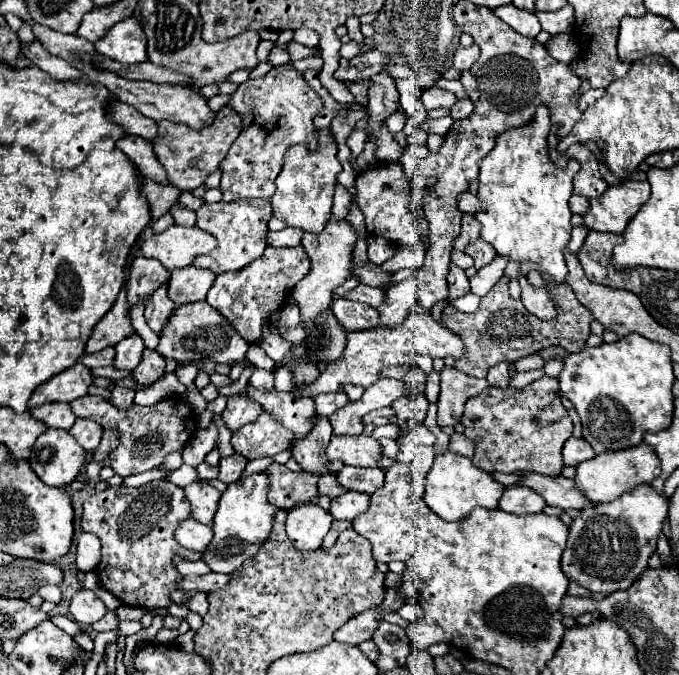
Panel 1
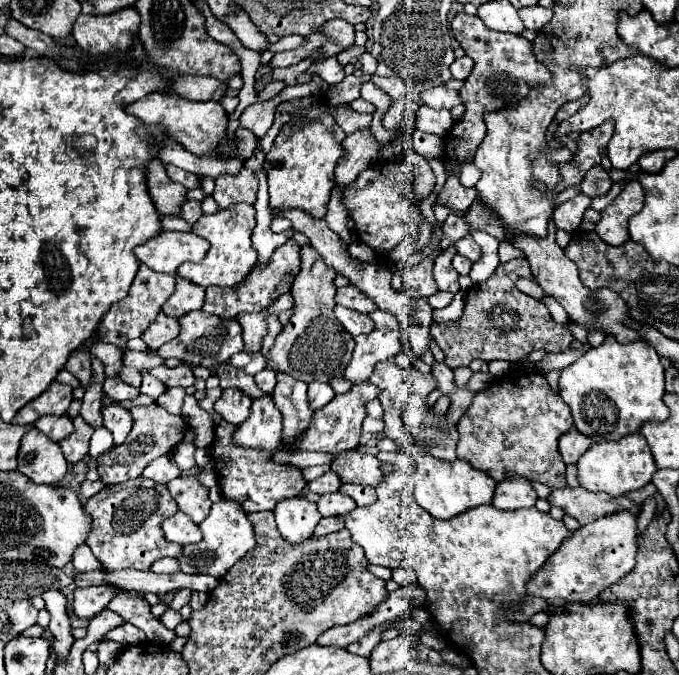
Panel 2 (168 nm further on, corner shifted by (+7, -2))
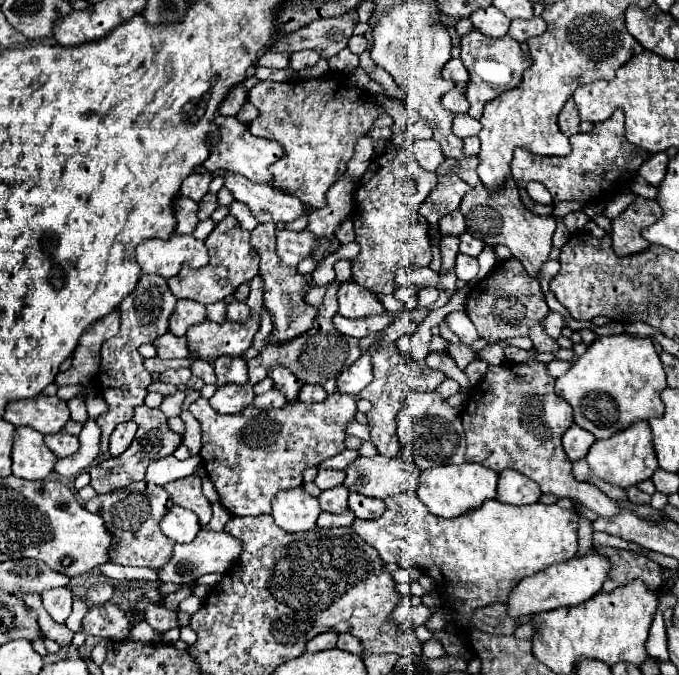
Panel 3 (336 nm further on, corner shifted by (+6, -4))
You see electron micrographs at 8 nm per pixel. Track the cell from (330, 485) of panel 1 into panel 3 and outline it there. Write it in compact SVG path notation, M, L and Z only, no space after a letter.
M320 469L318 477L316 477L316 485L324 491L324 489L332 489L336 485L342 485L344 481L344 471L334 471L334 469Z

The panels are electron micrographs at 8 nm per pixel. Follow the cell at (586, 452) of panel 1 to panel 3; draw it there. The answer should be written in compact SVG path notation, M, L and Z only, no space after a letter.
M572 423L562 437L562 445L564 445L564 451L570 461L578 461L578 459L586 457L588 449L594 441L596 441L596 437L592 433L586 433L586 429L580 429L576 423Z

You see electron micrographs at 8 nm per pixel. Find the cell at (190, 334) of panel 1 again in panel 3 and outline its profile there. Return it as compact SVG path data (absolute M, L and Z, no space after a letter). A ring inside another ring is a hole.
M256 275L250 283L250 317L248 321L244 323L234 323L234 321L224 321L222 325L218 323L210 323L210 321L202 321L194 327L188 329L186 337L188 337L188 347L192 353L196 353L198 357L206 359L206 361L214 361L216 357L220 355L232 355L232 357L238 357L238 355L244 355L244 351L252 345L252 339L254 335L258 333L260 329L260 315L264 311L264 303L262 303L262 279ZM252 299L258 299L258 301L252 301Z

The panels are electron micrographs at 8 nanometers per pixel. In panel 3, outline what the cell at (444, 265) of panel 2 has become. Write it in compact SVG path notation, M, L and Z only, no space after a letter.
M442 237L440 241L440 253L442 253L442 271L448 271L454 267L454 259L458 253L458 237Z

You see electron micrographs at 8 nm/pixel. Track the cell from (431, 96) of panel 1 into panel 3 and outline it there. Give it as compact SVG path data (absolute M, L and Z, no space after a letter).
M458 89L448 91L448 93L442 97L442 105L446 105L446 109L450 109L450 111L454 111L454 113L468 113L468 107L470 107L470 103L466 101L466 95L460 93Z

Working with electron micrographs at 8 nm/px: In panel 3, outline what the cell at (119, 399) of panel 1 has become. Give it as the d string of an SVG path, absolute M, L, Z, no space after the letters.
M128 421L128 423L118 425L114 429L114 433L110 435L110 449L108 449L110 457L122 455L130 447L130 443L134 439L134 433L136 433L136 423L134 421Z

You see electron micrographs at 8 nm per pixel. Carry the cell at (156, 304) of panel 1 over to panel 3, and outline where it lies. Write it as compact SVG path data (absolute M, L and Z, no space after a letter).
M166 333L162 337L158 337L158 341L154 341L156 349L158 349L158 357L160 359L174 359L174 357L194 357L194 353L190 353L186 337L176 337L172 333Z

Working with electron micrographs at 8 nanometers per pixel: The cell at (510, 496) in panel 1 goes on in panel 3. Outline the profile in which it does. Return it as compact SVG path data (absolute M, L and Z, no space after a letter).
M506 469L498 479L498 501L510 505L530 505L540 499L540 487L514 469Z

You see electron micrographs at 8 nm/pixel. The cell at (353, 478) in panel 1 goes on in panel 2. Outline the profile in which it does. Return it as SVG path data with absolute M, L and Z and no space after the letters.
M343 483L343 485L341 485L341 493L345 493L345 495L349 495L349 497L353 497L353 499L355 499L355 503L357 503L359 507L363 507L363 505L371 505L371 503L373 503L373 499L377 499L375 489L373 489L373 487L365 487L365 485Z

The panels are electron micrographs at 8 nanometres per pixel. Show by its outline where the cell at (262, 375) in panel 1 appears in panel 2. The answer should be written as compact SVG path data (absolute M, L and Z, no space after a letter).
M263 369L261 373L257 373L255 375L255 383L257 383L257 387L259 389L263 389L265 393L271 393L273 389L275 389L275 373L273 371L269 371L269 369Z

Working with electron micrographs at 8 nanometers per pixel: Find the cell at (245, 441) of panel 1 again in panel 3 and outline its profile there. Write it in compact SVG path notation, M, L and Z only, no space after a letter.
M270 389L262 395L256 395L254 399L254 407L258 409L268 409L268 407L284 407L286 405L286 397L278 391L278 389Z

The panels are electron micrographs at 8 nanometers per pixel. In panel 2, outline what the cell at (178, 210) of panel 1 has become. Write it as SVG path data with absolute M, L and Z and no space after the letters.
M185 201L183 205L181 205L181 219L185 219L187 223L195 223L199 217L203 215L203 211L201 211L201 203L197 203L197 201Z

